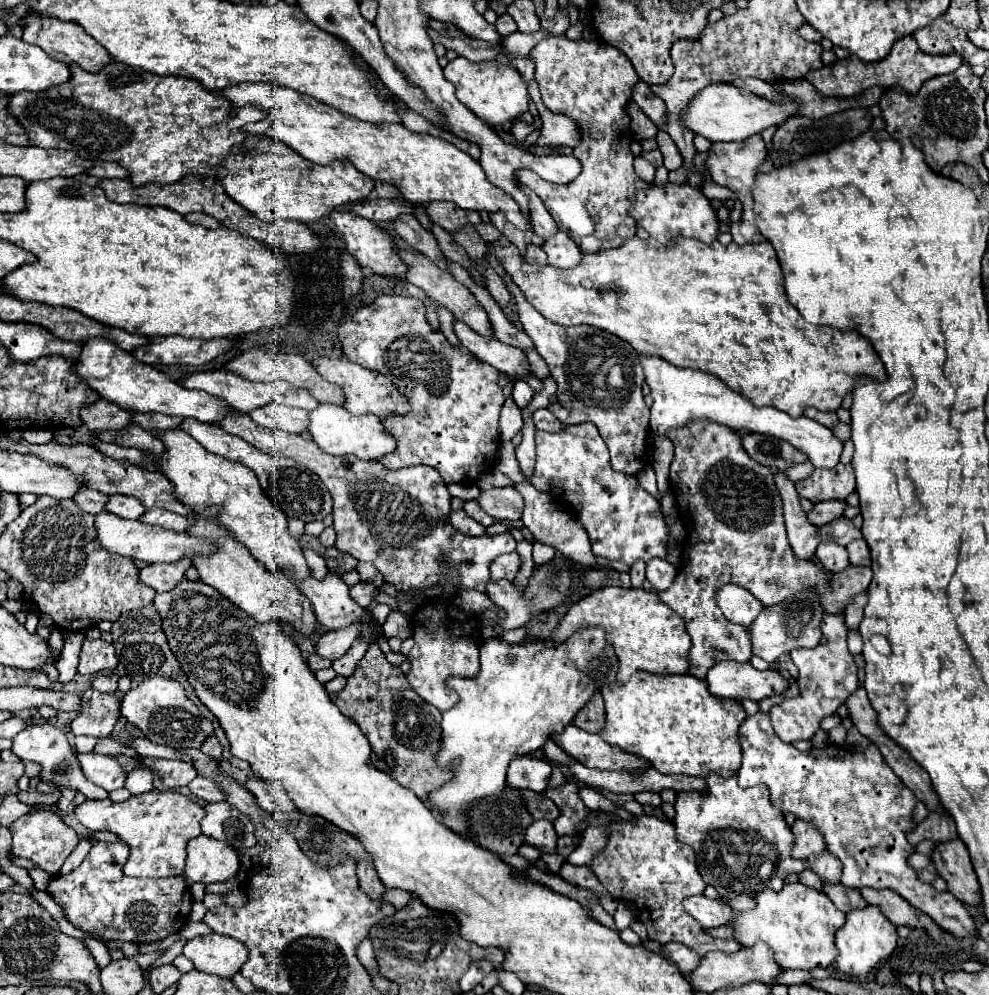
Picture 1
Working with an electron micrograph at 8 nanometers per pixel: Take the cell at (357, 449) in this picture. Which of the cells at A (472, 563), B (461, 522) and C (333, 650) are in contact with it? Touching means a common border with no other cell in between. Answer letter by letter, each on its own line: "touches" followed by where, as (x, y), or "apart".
A: touches (341, 455)
B: apart
C: apart

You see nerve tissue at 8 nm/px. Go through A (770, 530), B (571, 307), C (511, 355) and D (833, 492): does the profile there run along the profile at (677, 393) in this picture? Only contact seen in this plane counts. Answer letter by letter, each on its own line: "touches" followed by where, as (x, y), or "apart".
A: touches (707, 421)
B: touches (723, 382)
C: apart
D: touches (826, 467)

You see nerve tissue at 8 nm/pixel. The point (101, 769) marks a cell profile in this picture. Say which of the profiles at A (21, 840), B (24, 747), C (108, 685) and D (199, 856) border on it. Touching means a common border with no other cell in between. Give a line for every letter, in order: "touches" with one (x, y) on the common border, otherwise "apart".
A: apart
B: touches (86, 777)
C: apart
D: apart

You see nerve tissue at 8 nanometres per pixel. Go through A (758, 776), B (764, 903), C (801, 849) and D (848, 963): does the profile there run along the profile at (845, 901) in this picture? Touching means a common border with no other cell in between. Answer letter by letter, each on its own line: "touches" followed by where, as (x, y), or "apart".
A: touches (848, 886)
B: touches (833, 902)
C: apart
D: touches (857, 908)

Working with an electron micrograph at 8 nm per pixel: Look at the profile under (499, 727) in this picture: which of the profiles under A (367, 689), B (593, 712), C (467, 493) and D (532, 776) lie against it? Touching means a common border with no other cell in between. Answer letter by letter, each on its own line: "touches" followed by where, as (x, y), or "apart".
A: touches (436, 761)
B: touches (582, 706)
C: apart
D: touches (508, 767)

